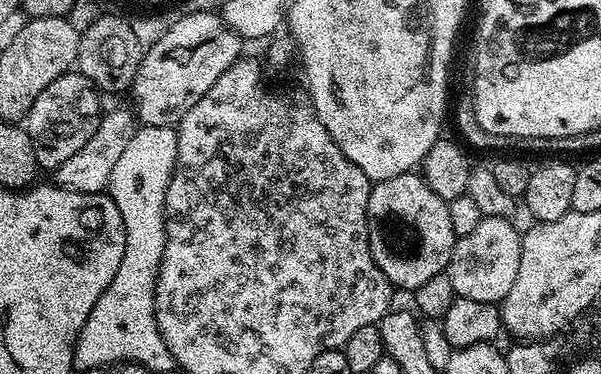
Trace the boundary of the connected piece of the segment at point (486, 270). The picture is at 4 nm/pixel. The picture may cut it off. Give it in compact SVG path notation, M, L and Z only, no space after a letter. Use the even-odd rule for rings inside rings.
M487 215L472 233L455 238L448 274L457 298L472 297L472 301L501 304L508 289L512 289L512 281L516 281L520 269L522 235L510 222L509 218Z

